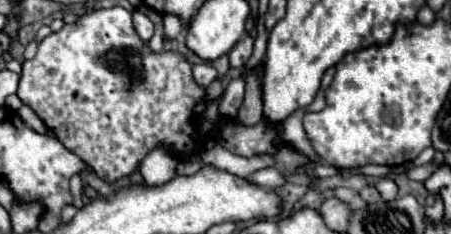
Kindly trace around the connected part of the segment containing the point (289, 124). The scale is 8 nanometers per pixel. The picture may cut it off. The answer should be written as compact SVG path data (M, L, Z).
M298 109L298 111L294 111L290 117L286 117L284 127L282 127L282 139L284 139L286 143L292 143L298 151L306 153L310 159L320 161L318 153L312 149L312 145L310 145L306 133L304 133L304 127L302 127L302 115L304 115L304 111Z

